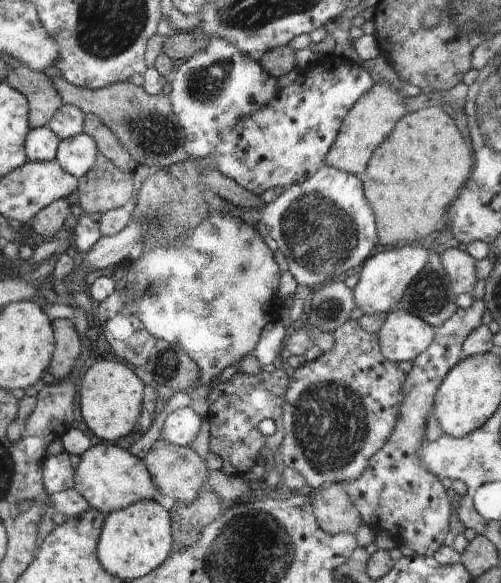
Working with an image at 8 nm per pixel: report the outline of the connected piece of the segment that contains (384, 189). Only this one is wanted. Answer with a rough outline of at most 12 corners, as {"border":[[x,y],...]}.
{"border":[[443,106],[406,113],[362,180],[379,246],[444,227],[474,166]]}

